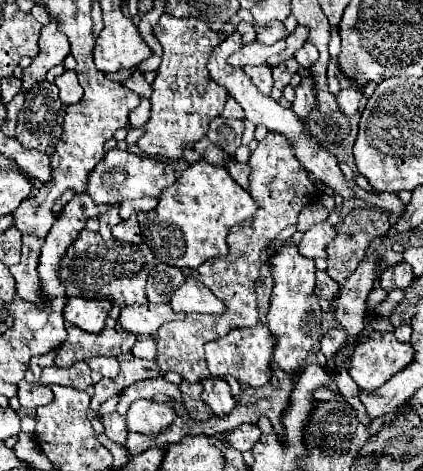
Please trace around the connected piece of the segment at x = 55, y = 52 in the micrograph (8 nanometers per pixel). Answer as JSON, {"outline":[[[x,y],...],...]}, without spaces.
{"outline":[[[51,18],[49,24],[41,28],[39,46],[41,46],[41,52],[33,58],[31,66],[23,70],[23,88],[25,90],[29,90],[35,82],[45,80],[47,70],[61,64],[63,58],[69,54],[69,40],[59,30],[57,20]]]}

